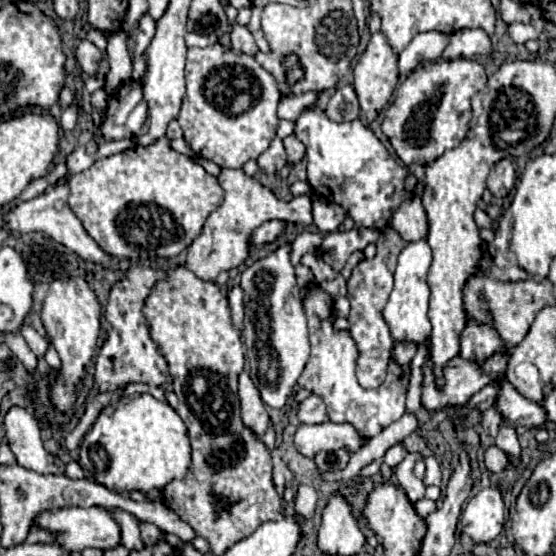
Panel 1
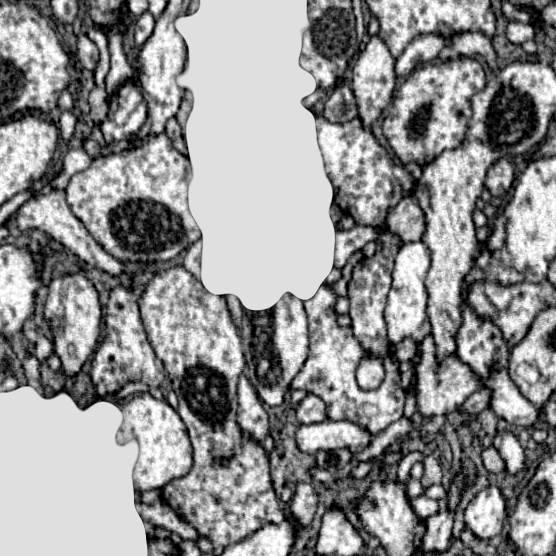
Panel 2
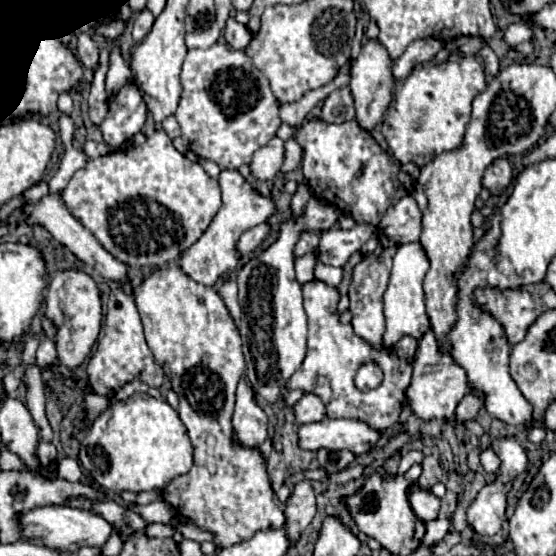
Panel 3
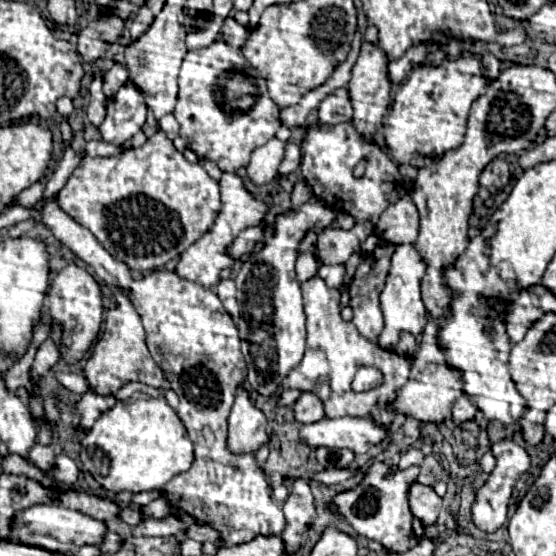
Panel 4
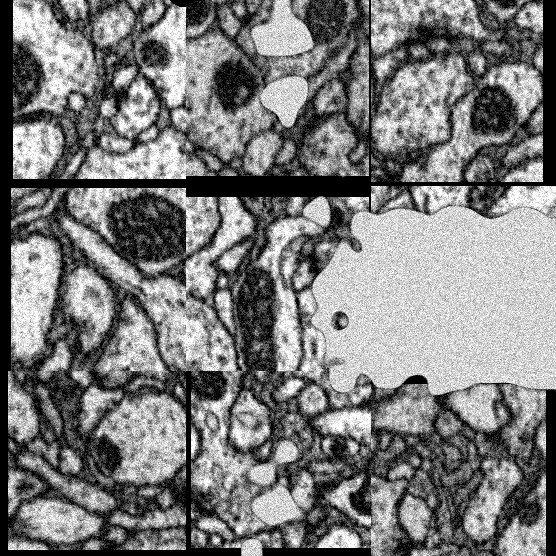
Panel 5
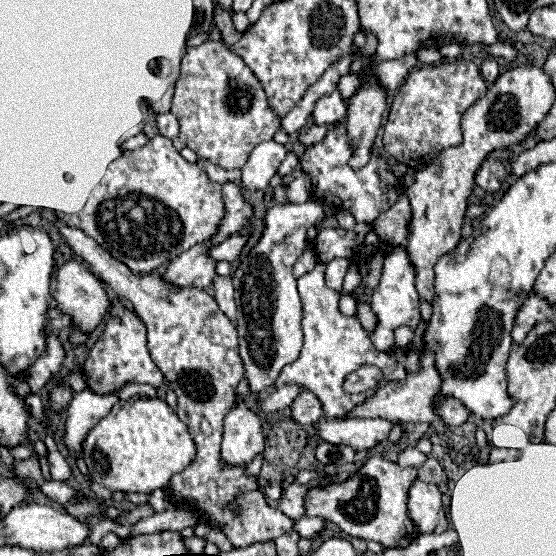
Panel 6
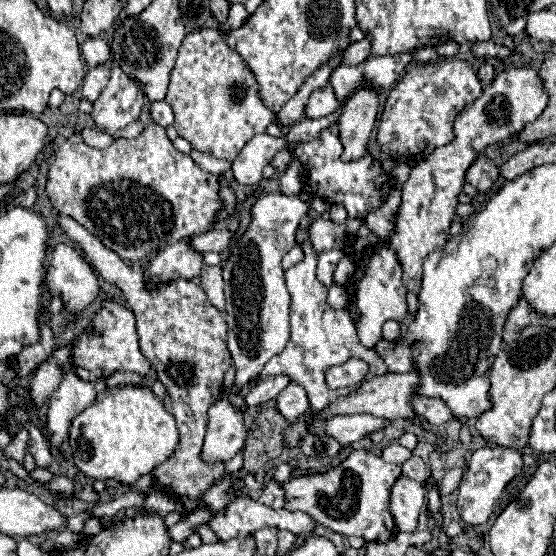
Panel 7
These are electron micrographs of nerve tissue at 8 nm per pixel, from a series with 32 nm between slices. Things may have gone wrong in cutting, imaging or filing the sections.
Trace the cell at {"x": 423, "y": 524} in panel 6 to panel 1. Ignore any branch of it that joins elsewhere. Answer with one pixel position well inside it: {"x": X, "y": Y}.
{"x": 427, "y": 506}

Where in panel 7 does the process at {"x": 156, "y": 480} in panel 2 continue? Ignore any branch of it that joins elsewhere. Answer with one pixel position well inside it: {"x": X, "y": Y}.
{"x": 127, "y": 433}

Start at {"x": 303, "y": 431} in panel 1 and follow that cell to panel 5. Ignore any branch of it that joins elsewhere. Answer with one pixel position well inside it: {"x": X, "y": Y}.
{"x": 365, "y": 424}

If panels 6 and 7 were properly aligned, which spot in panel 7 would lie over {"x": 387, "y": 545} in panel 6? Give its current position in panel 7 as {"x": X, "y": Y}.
{"x": 369, "y": 541}

